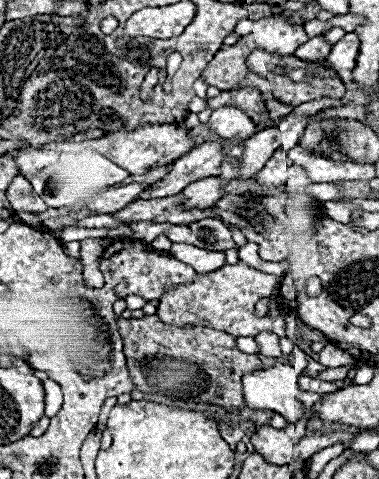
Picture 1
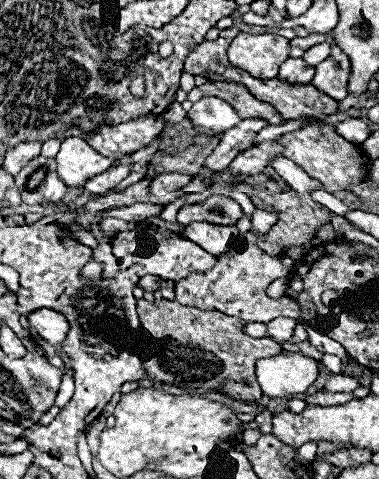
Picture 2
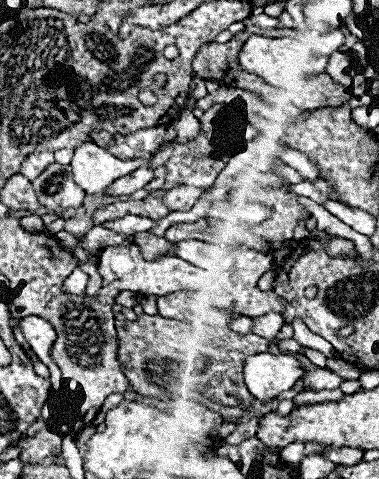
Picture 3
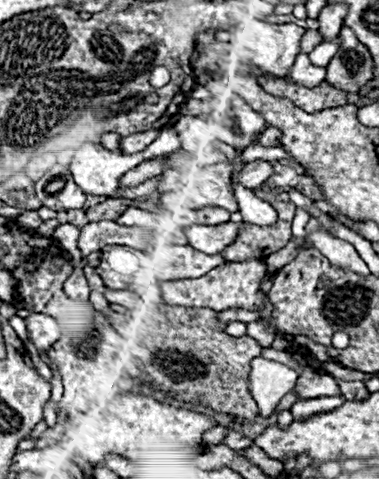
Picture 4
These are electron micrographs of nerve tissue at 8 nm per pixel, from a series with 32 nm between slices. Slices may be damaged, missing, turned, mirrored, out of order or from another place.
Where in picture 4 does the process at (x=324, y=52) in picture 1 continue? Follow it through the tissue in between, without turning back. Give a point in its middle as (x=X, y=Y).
(x=304, y=73)

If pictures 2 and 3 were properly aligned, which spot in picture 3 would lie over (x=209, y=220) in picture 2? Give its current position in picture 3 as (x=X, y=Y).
(x=198, y=239)

